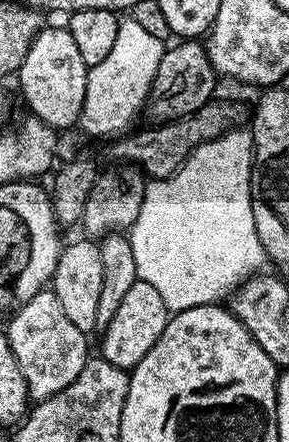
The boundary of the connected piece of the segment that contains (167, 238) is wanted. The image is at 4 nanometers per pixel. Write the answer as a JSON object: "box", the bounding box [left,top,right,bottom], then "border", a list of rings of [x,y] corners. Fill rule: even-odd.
{"box":[130,129,266,312],"border":[[[233,129],[193,149],[188,160],[169,179],[153,179],[145,186],[142,213],[130,228],[136,277],[154,285],[169,312],[185,311],[203,303],[216,303],[266,263],[264,246],[254,225],[252,208],[252,133]]]}

